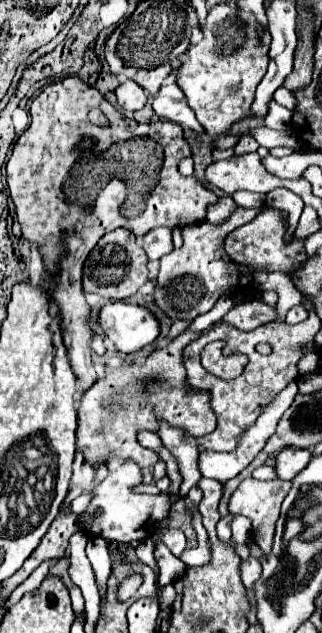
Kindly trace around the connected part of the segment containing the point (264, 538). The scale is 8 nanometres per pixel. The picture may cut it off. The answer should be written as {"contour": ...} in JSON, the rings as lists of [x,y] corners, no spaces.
{"contour":[[[244,479],[230,499],[230,511],[252,519],[252,535],[256,545],[268,555],[272,551],[276,522],[281,504],[292,487],[292,481],[258,481]]]}

